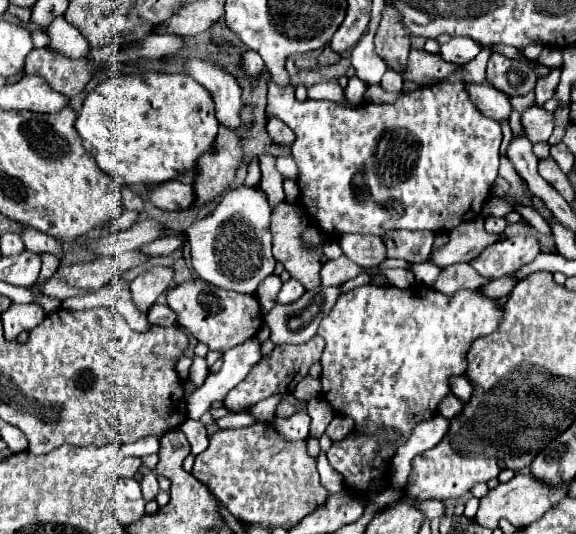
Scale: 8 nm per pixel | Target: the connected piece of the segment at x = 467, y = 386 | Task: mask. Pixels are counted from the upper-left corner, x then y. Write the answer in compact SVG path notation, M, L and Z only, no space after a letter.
M453 378L451 382L451 388L453 388L453 394L461 400L461 402L469 402L471 400L471 382L467 378Z

